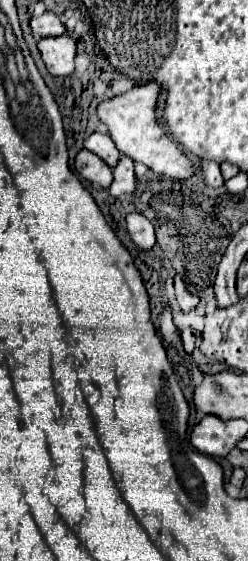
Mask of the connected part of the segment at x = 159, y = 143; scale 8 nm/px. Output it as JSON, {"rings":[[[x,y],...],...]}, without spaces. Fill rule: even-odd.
{"rings":[[[158,83],[138,85],[126,93],[120,93],[102,101],[96,113],[98,113],[98,119],[108,127],[108,135],[116,141],[120,153],[128,155],[134,161],[142,161],[146,167],[166,177],[186,179],[192,175],[192,161],[182,153],[182,149],[174,141],[170,141],[170,137],[164,133],[162,125],[158,123],[156,119],[158,93],[160,93]],[[100,111],[104,111],[108,117],[100,117]]]}

